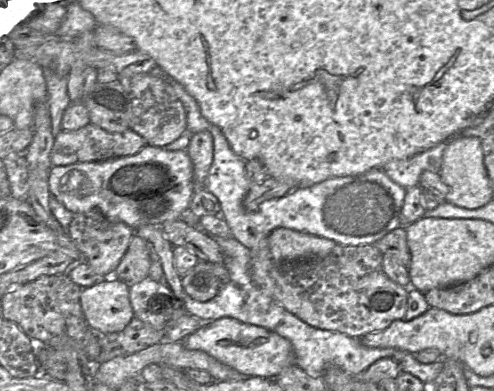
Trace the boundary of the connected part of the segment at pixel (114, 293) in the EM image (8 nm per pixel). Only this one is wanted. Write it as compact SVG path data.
M113 276L84 287L80 304L89 327L98 334L123 330L134 317L126 282Z

